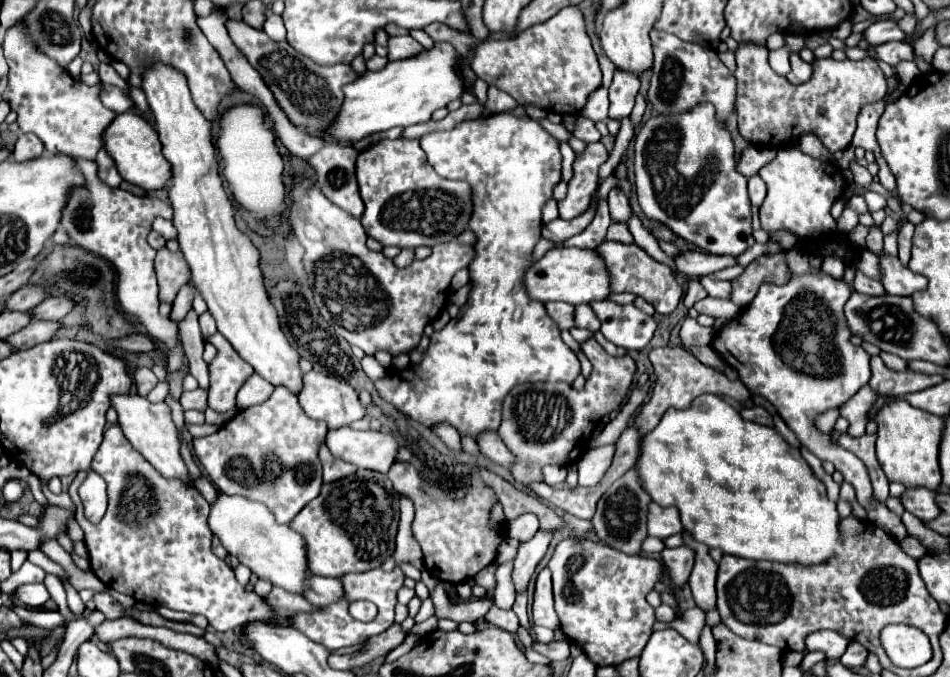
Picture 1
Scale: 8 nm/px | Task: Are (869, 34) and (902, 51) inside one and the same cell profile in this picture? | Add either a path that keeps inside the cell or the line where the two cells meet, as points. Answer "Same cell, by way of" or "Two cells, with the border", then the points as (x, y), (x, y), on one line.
Two cells, with the border (874, 47), (880, 46), (881, 44), (886, 44), (887, 42), (907, 40)

